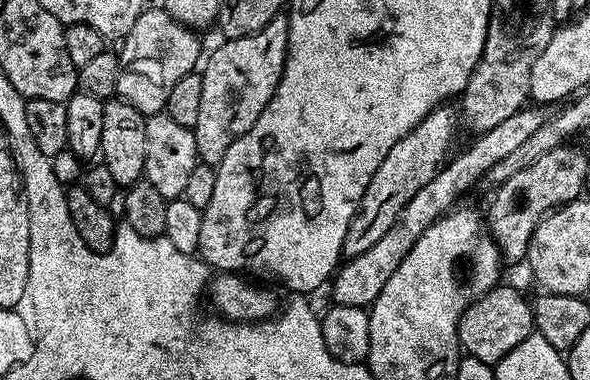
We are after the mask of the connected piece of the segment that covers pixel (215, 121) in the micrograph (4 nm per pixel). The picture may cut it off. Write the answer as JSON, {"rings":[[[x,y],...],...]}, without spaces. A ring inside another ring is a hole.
{"rings":[[[288,17],[272,18],[259,32],[222,41],[222,46],[206,57],[200,71],[203,97],[199,99],[199,120],[191,127],[197,157],[204,165],[216,168],[227,156],[227,148],[239,140],[259,120],[281,79],[289,47]]]}

